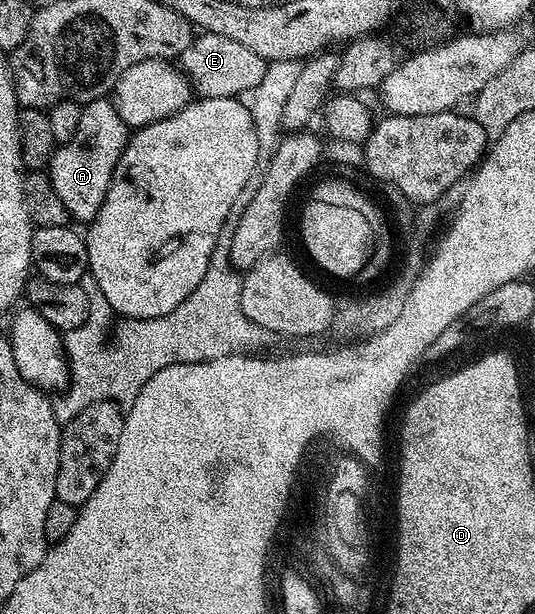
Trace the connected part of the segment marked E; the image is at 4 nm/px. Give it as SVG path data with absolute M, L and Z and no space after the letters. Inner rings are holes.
M199 34L194 37L181 57L181 71L191 81L192 89L203 98L238 97L239 93L257 86L265 78L268 61L262 60L253 50L225 38L221 34Z

